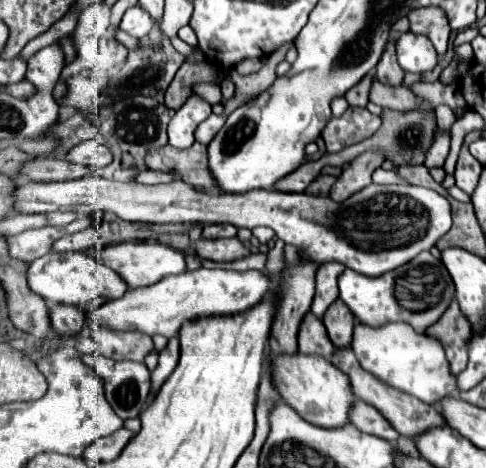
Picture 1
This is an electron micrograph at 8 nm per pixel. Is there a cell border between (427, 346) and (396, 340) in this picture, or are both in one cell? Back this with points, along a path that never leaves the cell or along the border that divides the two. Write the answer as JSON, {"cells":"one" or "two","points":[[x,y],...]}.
{"cells":"one","points":[[411,346]]}

